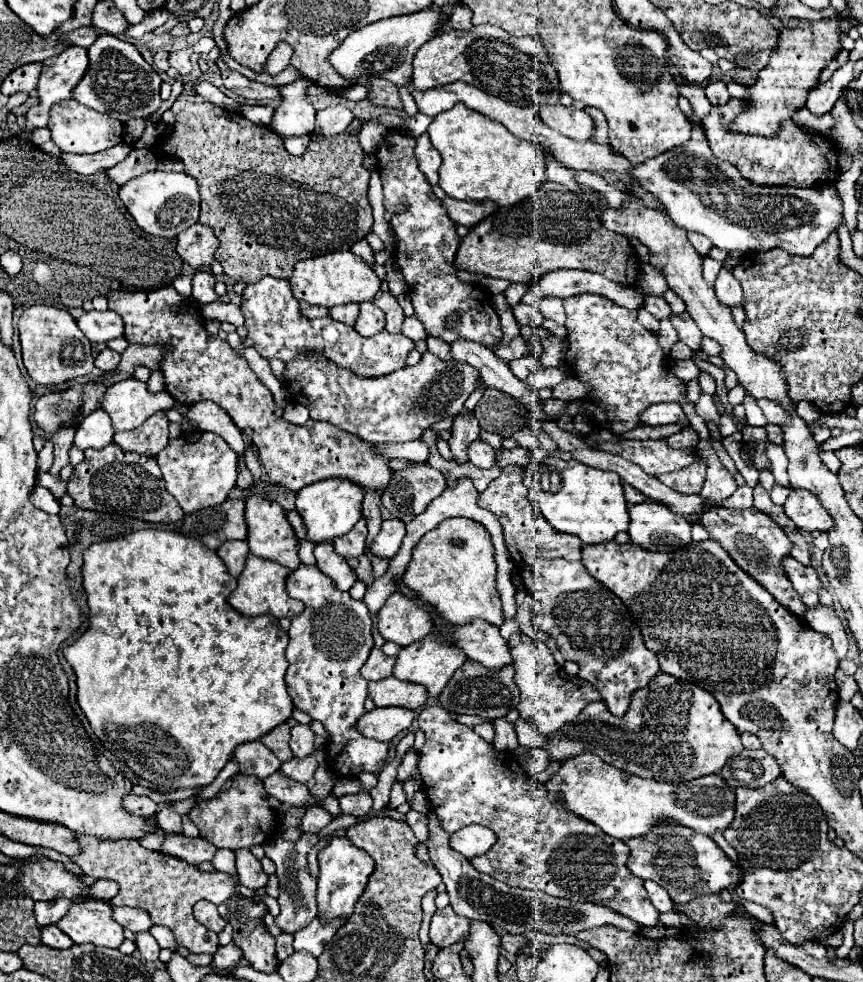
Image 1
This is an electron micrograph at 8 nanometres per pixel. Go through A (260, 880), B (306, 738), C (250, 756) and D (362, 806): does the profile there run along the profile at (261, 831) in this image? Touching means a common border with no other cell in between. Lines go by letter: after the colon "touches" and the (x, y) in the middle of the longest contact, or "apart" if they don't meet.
A: touches (240, 848)
B: apart
C: touches (250, 775)
D: apart

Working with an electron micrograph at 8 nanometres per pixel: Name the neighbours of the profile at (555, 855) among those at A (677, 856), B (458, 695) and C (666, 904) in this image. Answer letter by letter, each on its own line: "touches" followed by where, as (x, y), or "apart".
A: touches (626, 862)
B: touches (446, 709)
C: touches (649, 898)

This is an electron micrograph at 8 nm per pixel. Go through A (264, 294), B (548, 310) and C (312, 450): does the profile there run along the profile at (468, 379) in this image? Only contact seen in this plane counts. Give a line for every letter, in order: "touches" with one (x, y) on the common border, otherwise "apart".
A: touches (341, 367)
B: apart
C: touches (341, 430)

